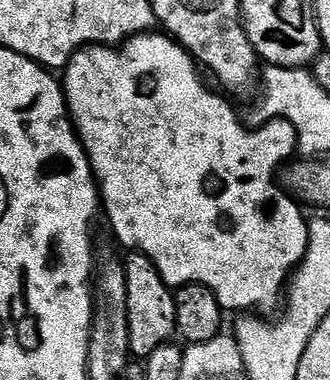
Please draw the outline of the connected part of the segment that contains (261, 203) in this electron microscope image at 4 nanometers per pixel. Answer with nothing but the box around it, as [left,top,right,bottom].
[63,33,309,313]

